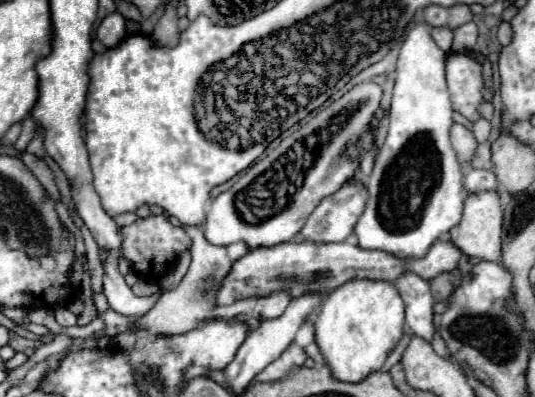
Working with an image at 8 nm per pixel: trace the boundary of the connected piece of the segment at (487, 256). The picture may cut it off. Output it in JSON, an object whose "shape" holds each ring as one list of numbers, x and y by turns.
{"shape":[[495,191,469,195,465,199,461,223,451,229,451,243,469,257,497,263,501,259,501,239,499,239,501,223,503,223,503,209,501,209,501,199]]}

